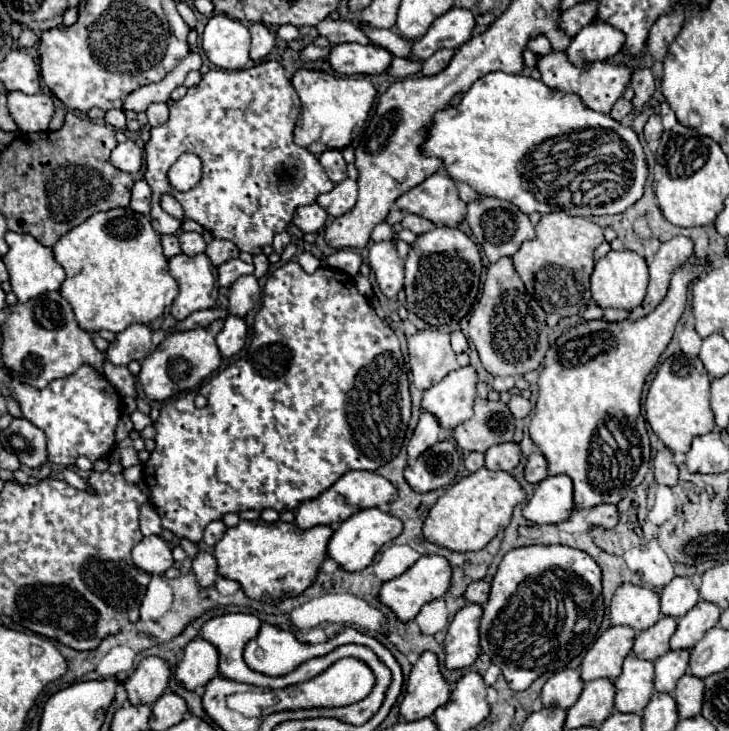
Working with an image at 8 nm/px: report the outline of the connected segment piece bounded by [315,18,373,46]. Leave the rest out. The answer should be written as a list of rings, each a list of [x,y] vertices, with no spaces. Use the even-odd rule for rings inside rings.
[[[325,18],[321,20],[317,26],[317,32],[321,36],[325,36],[331,44],[343,44],[343,42],[359,42],[359,44],[373,44],[365,32],[353,24],[353,22],[345,22],[345,20],[331,20],[331,18]]]

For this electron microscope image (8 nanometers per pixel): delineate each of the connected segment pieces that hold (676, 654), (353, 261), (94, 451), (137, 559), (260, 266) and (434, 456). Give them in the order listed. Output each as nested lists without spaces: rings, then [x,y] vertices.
[[[669,650],[665,656],[661,656],[655,662],[655,682],[653,682],[655,690],[671,694],[675,690],[677,680],[687,672],[687,668],[689,668],[689,650]]]
[[[337,250],[325,258],[325,266],[341,270],[349,276],[357,276],[361,268],[361,256],[353,250]]]
[[[85,364],[75,374],[53,380],[43,390],[11,378],[11,390],[23,410],[23,416],[45,432],[51,462],[71,466],[77,456],[87,456],[95,462],[111,454],[111,448],[115,446],[115,426],[121,418],[121,398],[111,382],[91,366]]]
[[[145,536],[131,550],[131,560],[147,574],[163,574],[173,566],[171,548],[159,536]]]
[[[263,253],[253,256],[254,276],[262,278],[269,270],[270,262],[267,256],[263,256]]]
[[[443,440],[409,462],[405,468],[405,480],[415,492],[431,492],[449,486],[457,476],[459,464],[461,458],[457,448]]]

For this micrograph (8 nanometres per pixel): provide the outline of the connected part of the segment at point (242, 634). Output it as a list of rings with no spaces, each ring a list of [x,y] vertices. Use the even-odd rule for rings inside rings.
[[[223,614],[203,624],[201,638],[211,642],[219,656],[219,672],[227,680],[255,682],[255,672],[243,664],[243,648],[247,640],[259,634],[261,620],[253,614]]]

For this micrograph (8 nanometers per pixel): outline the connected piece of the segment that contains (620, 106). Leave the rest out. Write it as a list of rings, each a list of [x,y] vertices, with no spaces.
[[[619,98],[619,100],[613,104],[611,112],[609,112],[609,116],[611,116],[613,120],[617,120],[617,122],[623,122],[629,114],[631,114],[631,102],[625,100],[625,98]]]

